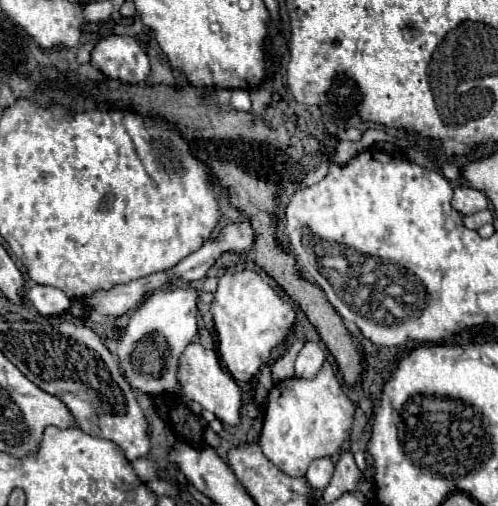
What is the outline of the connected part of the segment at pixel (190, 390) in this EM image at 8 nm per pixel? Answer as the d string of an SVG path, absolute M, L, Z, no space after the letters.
M190 342L186 346L186 350L180 354L180 362L178 362L178 382L180 382L180 390L182 394L192 400L198 402L204 410L210 410L216 414L216 418L224 424L240 424L240 406L242 406L242 392L238 388L238 384L234 382L232 376L228 376L218 362L218 356L214 350L204 350L200 342Z

